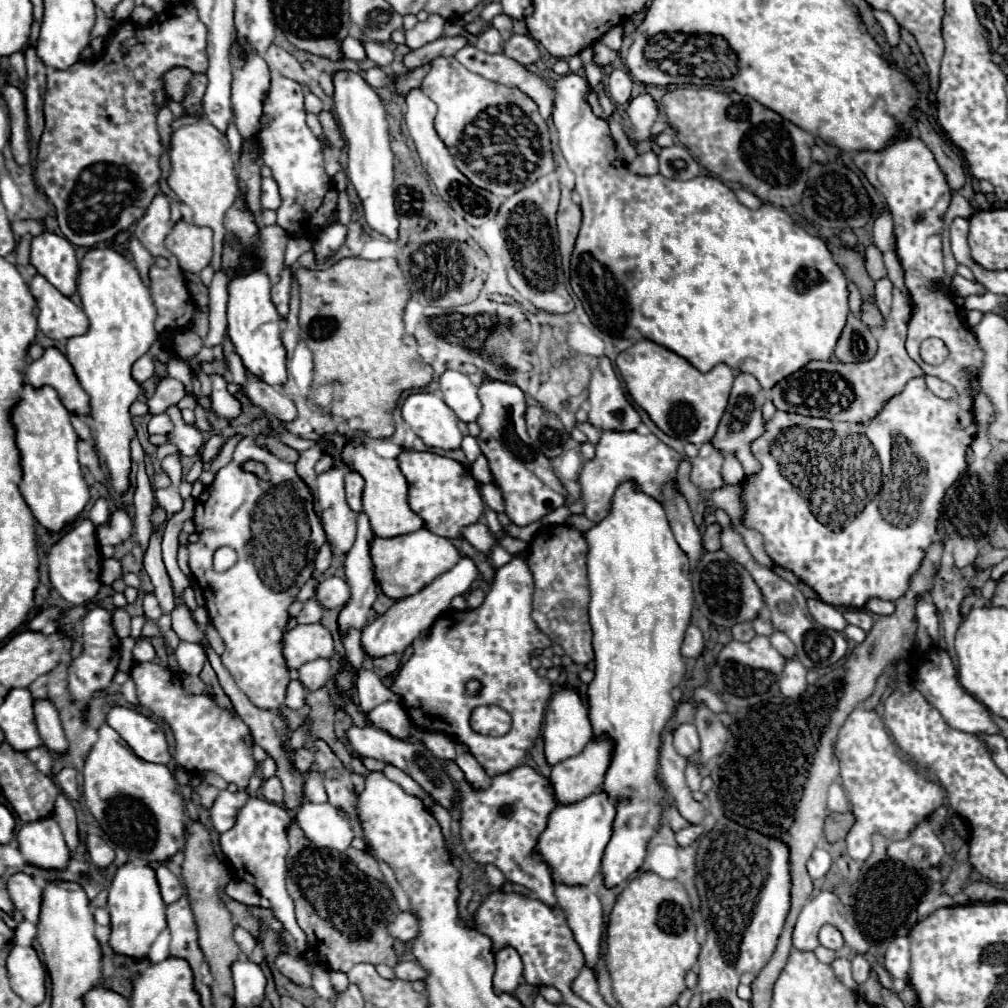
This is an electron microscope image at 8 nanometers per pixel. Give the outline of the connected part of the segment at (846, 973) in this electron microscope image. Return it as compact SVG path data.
M835 959L835 961L833 961L833 971L835 971L835 975L839 977L839 981L841 981L847 989L857 991L857 983L855 983L853 977L851 977L851 961L847 961L847 959Z

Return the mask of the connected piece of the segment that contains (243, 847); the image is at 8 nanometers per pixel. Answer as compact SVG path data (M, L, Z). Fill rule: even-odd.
M249 797L247 803L239 809L237 813L237 821L235 827L229 829L225 835L221 835L221 849L227 855L229 863L233 865L235 873L243 879L243 881L251 881L257 891L269 899L271 909L275 911L275 915L289 925L289 931L285 935L285 939L289 943L297 943L299 937L305 939L305 935L299 931L297 919L295 919L295 903L289 897L287 889L285 889L285 875L287 875L287 867L285 867L285 857L289 853L289 841L287 841L287 829L293 821L293 815L289 815L289 811L277 803L271 801L263 801L258 797Z

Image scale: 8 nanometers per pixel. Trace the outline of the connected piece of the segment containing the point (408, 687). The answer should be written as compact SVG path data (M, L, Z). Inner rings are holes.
M513 557L507 565L499 567L495 573L495 581L491 585L491 591L487 593L483 605L473 611L453 611L447 609L439 615L435 625L431 627L429 635L425 639L413 641L413 655L409 661L405 661L393 681L391 691L399 693L403 697L403 705L411 717L411 721L423 729L423 731L443 731L451 735L453 739L465 743L475 759L481 763L481 767L493 775L497 771L509 771L509 767L517 767L517 763L525 763L527 751L533 747L535 739L541 733L541 723L545 715L547 701L553 693L553 685L547 677L539 677L537 671L531 667L529 653L535 649L545 649L551 645L551 639L543 635L537 625L531 619L531 599L533 599L533 577L531 571L521 557ZM469 679L479 679L483 683L483 689L477 697L465 695L465 683ZM479 705L497 705L505 709L511 719L511 731L505 737L491 737L481 735L471 729L471 713Z

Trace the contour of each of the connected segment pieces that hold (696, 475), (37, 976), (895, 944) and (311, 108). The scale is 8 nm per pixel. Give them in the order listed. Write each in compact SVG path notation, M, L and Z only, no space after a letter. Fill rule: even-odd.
M705 443L699 449L699 455L691 461L691 481L701 489L701 491L715 491L723 485L721 479L721 465L723 465L723 455L713 449L711 443Z
M13 943L7 959L7 969L13 991L31 1007L39 1005L45 997L47 971L35 949L31 945L23 947L19 943Z
M895 937L889 941L885 957L883 957L883 967L889 971L893 979L903 979L907 977L909 971L909 941L907 937Z
M307 93L307 95L305 95L305 111L307 111L307 113L315 113L315 115L319 115L321 109L323 109L321 99L315 97L313 93Z

